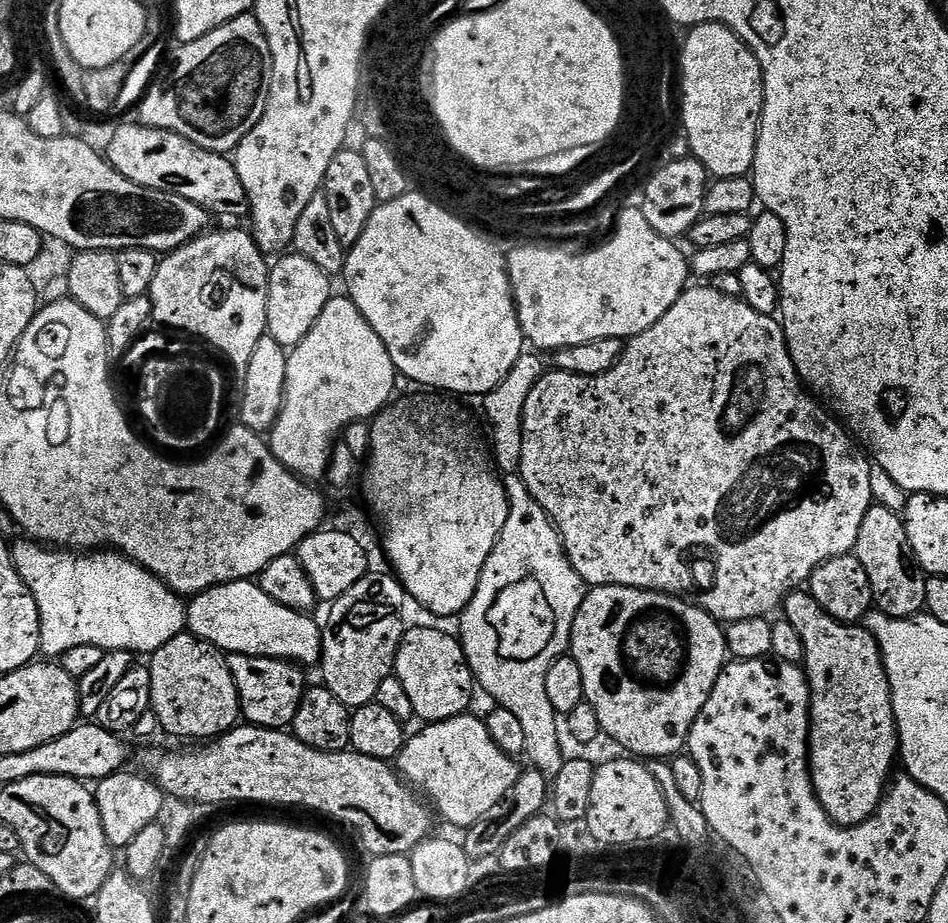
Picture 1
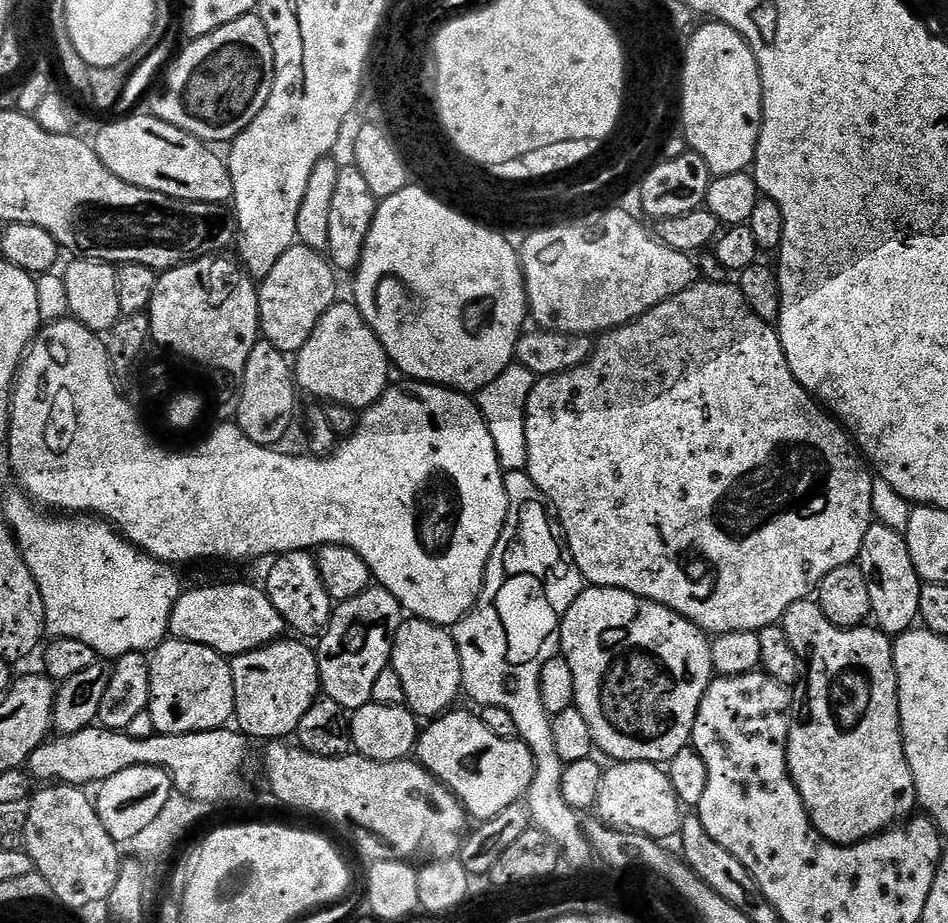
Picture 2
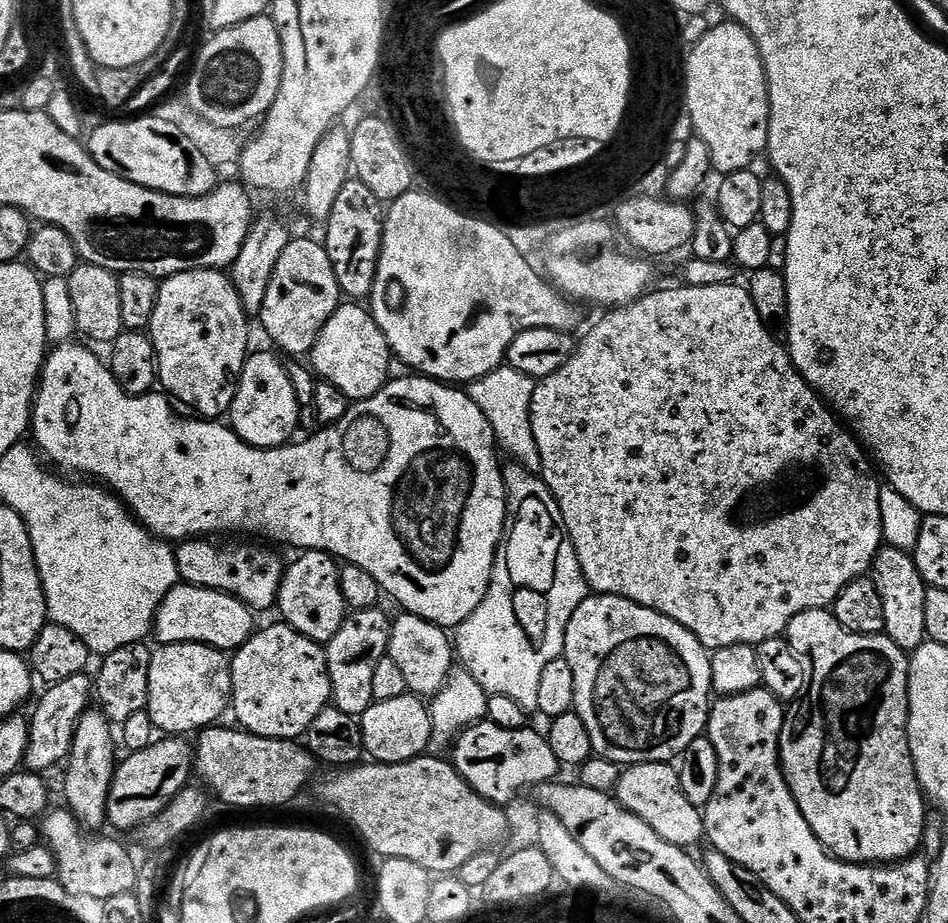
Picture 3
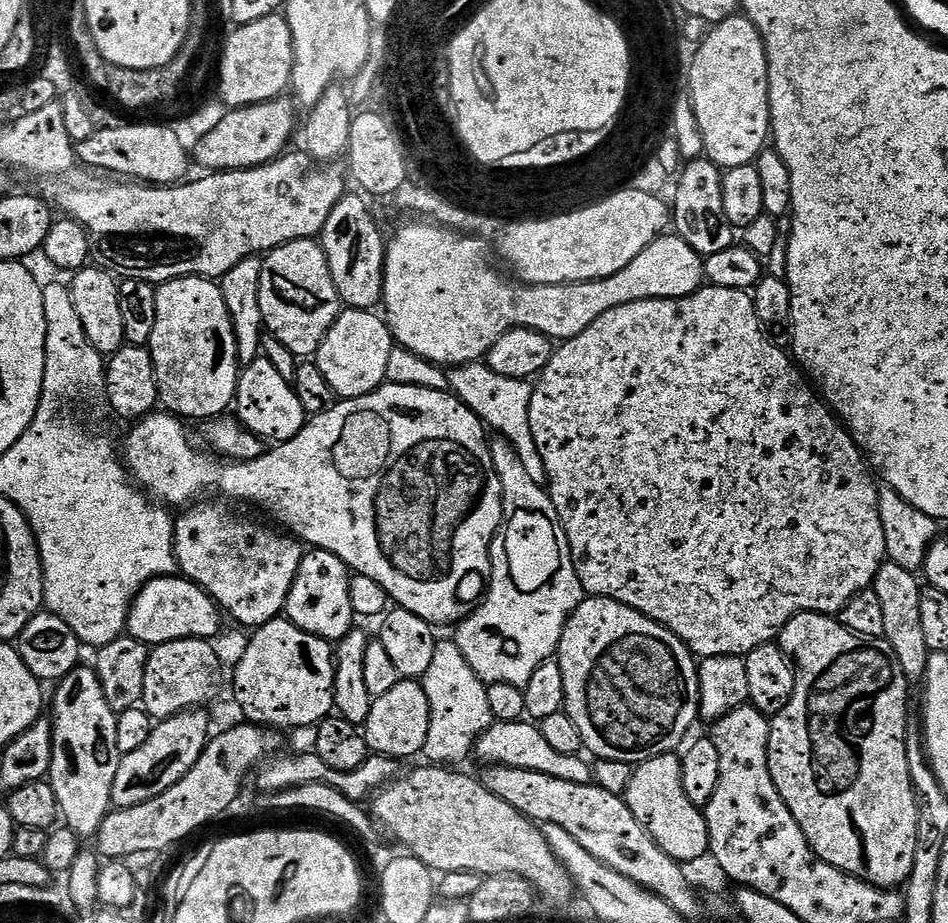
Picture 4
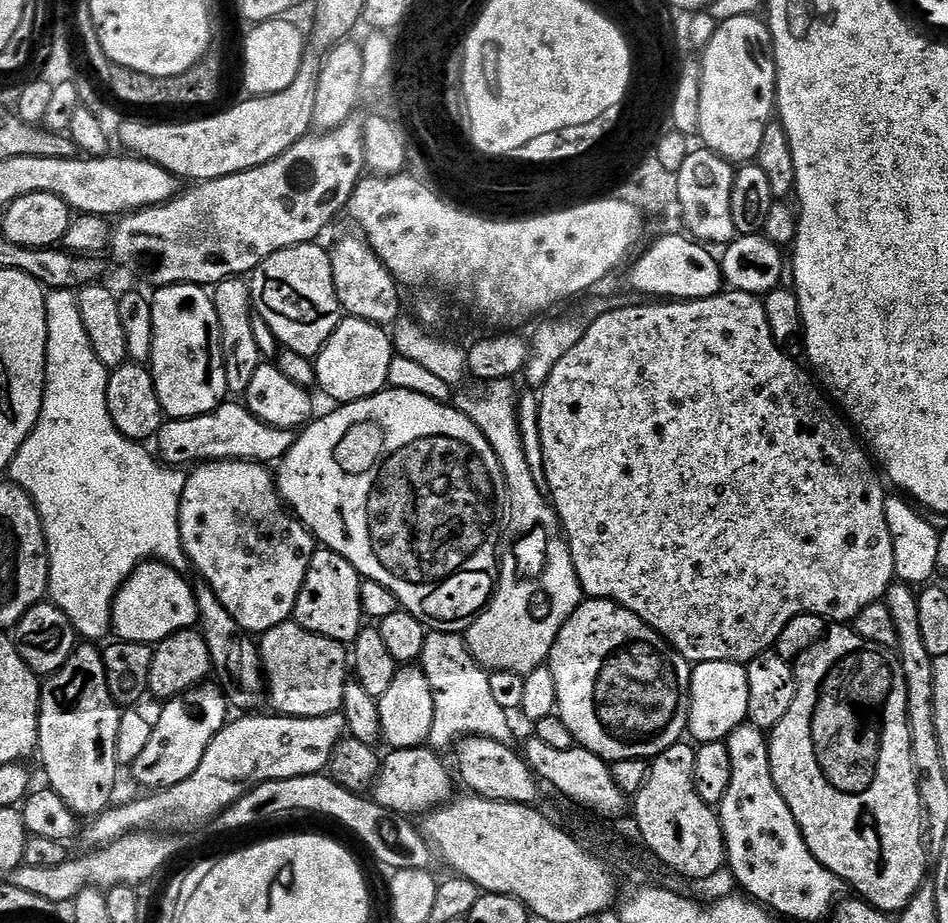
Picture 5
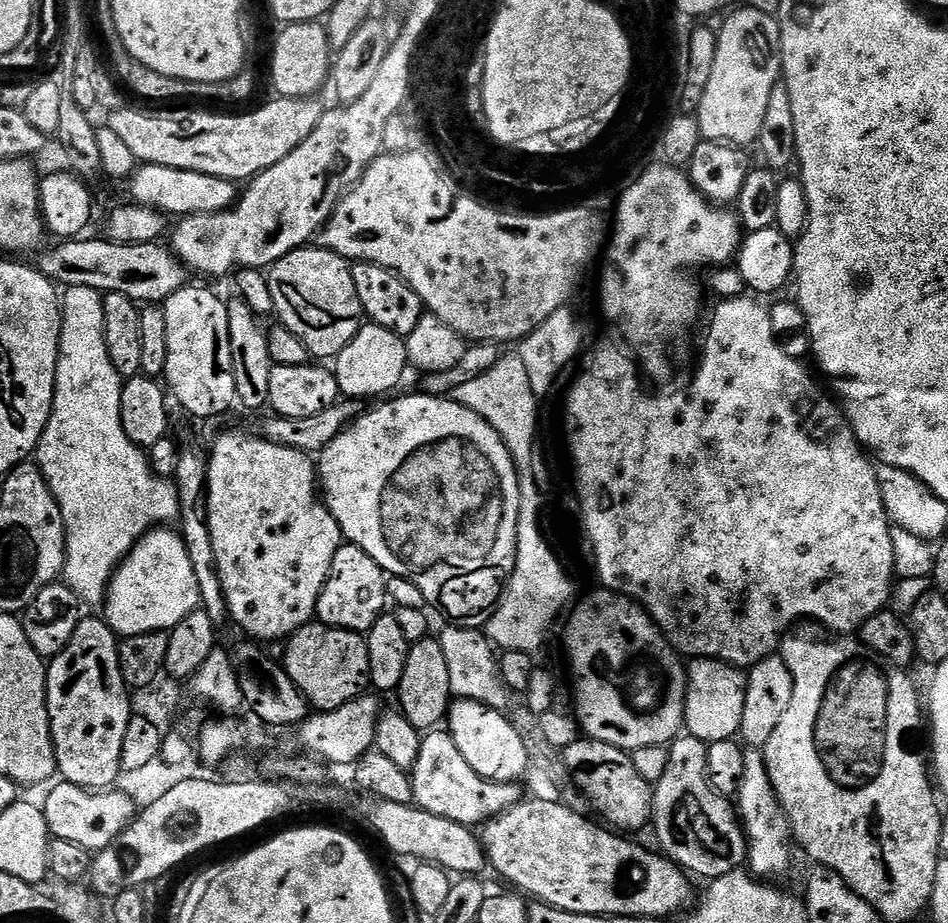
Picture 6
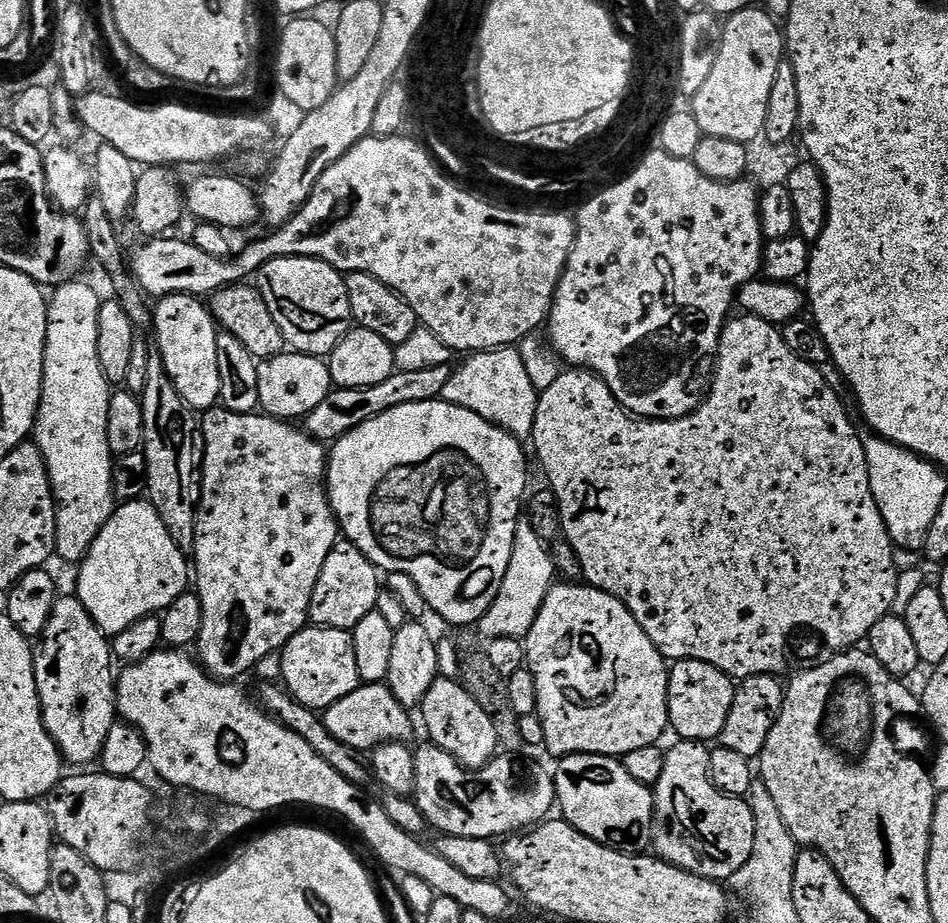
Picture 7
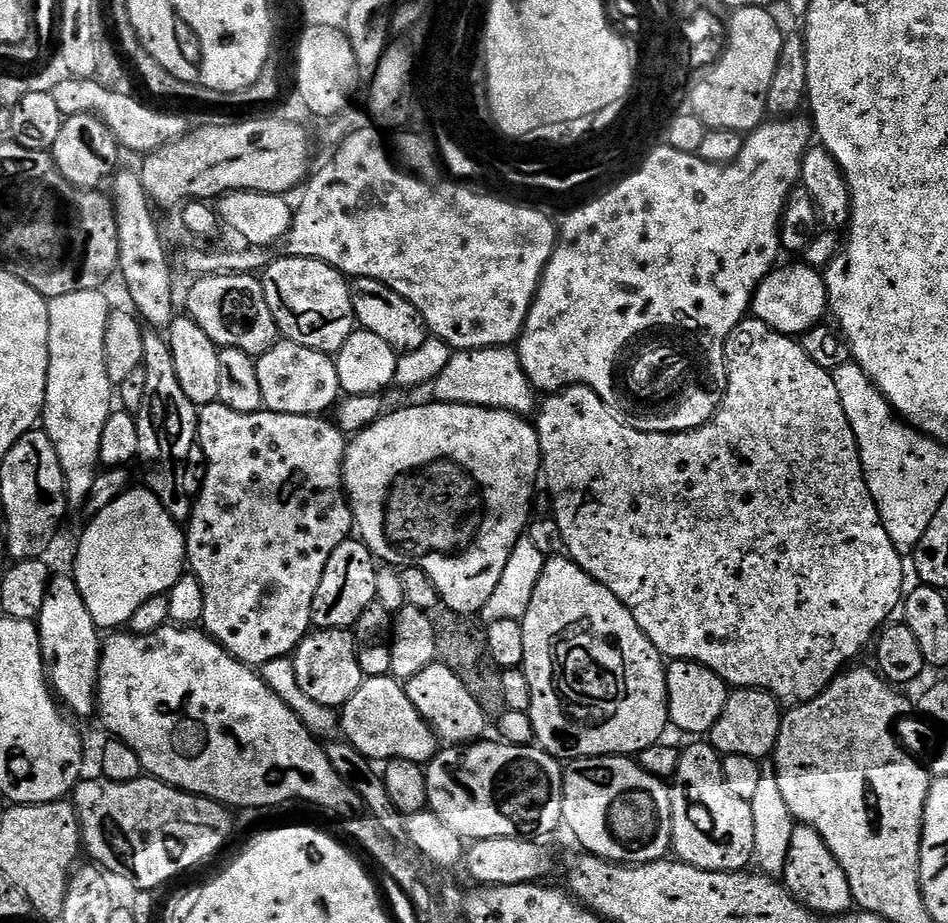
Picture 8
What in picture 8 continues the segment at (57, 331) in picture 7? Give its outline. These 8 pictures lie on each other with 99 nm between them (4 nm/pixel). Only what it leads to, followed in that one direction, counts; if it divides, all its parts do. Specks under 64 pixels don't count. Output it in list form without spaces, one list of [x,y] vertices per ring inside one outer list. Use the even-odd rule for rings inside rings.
[[[82,290],[74,294],[53,296],[48,300],[48,377],[46,378],[46,398],[42,413],[42,428],[48,433],[54,450],[58,450],[58,462],[64,471],[64,482],[69,501],[87,501],[92,484],[98,475],[102,430],[108,415],[114,411],[114,385],[106,374],[106,322],[110,305],[103,291]]]

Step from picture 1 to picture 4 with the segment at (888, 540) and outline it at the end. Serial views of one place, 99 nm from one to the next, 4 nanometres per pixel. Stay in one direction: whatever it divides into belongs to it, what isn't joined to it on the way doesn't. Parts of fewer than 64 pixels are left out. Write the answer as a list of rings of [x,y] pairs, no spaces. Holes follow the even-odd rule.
[[[885,562],[878,570],[874,585],[884,611],[886,630],[883,639],[887,640],[890,650],[894,650],[898,666],[902,666],[902,674],[906,674],[909,682],[923,681],[930,655],[922,631],[922,613],[918,610],[922,584],[916,579],[918,579],[917,573]]]

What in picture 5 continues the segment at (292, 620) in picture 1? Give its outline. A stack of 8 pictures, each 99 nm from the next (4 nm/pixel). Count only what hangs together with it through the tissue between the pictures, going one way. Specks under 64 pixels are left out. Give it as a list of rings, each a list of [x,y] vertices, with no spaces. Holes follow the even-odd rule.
[[[159,560],[139,564],[116,591],[112,603],[111,631],[115,639],[155,646],[176,632],[195,629],[200,618],[196,596],[192,584],[180,576],[183,575],[177,569]]]

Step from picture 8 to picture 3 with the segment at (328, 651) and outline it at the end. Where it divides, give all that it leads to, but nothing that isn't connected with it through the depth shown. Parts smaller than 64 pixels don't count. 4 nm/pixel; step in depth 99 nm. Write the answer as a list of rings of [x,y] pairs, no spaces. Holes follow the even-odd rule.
[[[275,622],[269,628],[253,631],[252,637],[246,643],[237,648],[231,657],[232,665],[232,703],[231,711],[236,711],[235,723],[239,725],[243,731],[253,732],[255,736],[265,736],[266,738],[278,738],[279,740],[296,740],[303,737],[308,731],[310,722],[314,722],[314,718],[318,718],[318,714],[322,714],[322,710],[329,707],[332,699],[332,687],[330,686],[330,674],[328,673],[328,654],[321,645],[314,643],[310,638],[306,638],[302,634],[298,634],[298,630],[294,630],[288,624],[283,622]]]

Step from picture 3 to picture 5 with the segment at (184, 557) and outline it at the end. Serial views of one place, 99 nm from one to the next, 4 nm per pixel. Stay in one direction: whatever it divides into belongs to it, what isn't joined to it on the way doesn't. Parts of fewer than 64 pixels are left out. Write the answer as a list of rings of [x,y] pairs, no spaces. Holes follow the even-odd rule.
[[[209,460],[200,462],[187,473],[188,481],[182,490],[180,503],[180,537],[184,543],[184,552],[188,555],[189,565],[200,571],[199,575],[214,590],[214,594],[230,610],[230,614],[241,624],[249,634],[263,634],[274,626],[289,623],[293,619],[298,594],[302,590],[302,582],[306,582],[306,570],[310,566],[313,554],[316,553],[318,541],[307,526],[292,515],[283,500],[280,499],[280,490],[276,487],[276,477],[263,463],[252,460]]]

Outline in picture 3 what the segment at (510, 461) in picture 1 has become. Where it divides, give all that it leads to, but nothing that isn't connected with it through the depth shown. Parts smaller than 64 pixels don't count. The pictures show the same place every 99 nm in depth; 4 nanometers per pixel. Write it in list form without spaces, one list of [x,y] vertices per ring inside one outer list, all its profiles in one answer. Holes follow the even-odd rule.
[[[501,366],[495,368],[490,374],[473,380],[467,385],[466,391],[474,402],[474,406],[478,406],[482,414],[486,414],[486,422],[490,422],[494,430],[497,445],[503,451],[505,448],[512,455],[509,457],[515,463],[521,464],[529,472],[539,473],[540,455],[538,446],[534,442],[534,430],[532,429],[532,399],[536,386],[537,381],[531,376],[522,374],[513,368]]]

